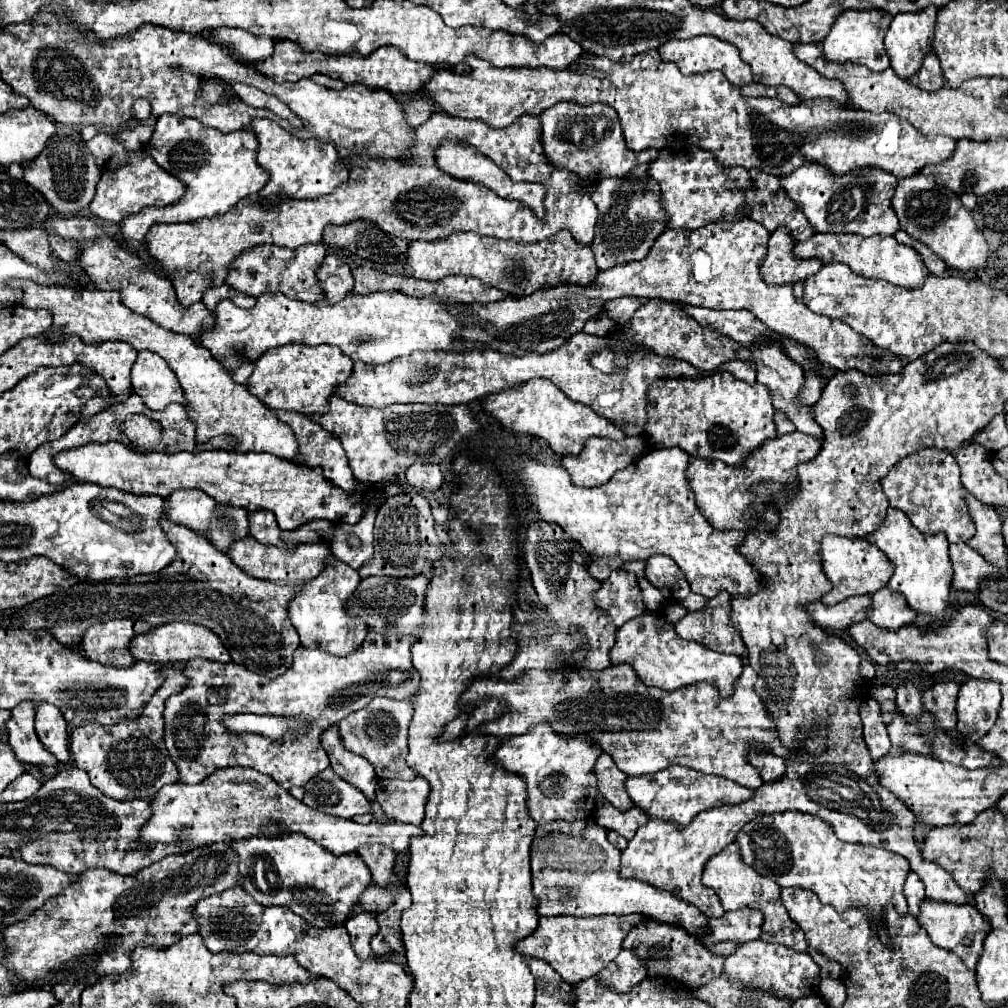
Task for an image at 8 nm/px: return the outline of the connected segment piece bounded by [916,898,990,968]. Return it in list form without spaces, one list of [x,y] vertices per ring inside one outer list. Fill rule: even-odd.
[[[926,898],[920,904],[920,914],[918,914],[916,920],[928,932],[930,940],[936,946],[956,952],[968,968],[976,966],[976,962],[978,962],[980,954],[982,954],[984,938],[990,932],[990,924],[988,924],[988,920],[972,904],[956,906],[954,902],[928,902],[928,898]]]

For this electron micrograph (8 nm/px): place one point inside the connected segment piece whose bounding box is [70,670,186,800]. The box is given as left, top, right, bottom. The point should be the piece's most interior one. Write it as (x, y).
(129, 760)

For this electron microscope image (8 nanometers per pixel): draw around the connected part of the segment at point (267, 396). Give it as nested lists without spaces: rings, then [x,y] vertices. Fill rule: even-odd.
[[[282,346],[280,350],[268,350],[264,358],[256,360],[248,392],[268,408],[292,410],[306,416],[324,414],[328,412],[328,398],[334,394],[334,388],[352,374],[352,366],[352,360],[334,346]]]

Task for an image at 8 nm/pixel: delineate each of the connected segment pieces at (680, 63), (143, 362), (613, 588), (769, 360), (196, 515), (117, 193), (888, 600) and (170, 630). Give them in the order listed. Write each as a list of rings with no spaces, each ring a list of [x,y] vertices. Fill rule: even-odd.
[[[696,36],[692,40],[668,40],[664,46],[658,48],[660,58],[664,62],[674,62],[682,74],[702,74],[708,70],[720,70],[734,86],[746,86],[752,82],[752,72],[750,66],[740,58],[736,46],[720,40],[720,38],[712,38],[712,36]]]
[[[138,352],[138,360],[132,368],[132,386],[150,410],[164,410],[172,402],[184,404],[176,374],[154,352]]]
[[[616,570],[602,582],[600,590],[594,594],[594,604],[602,614],[610,616],[614,626],[622,626],[648,612],[636,576],[626,570]]]
[[[764,342],[762,346],[756,346],[752,348],[754,352],[754,360],[758,364],[758,382],[764,384],[768,390],[770,390],[770,396],[772,396],[772,404],[776,410],[782,410],[796,426],[796,430],[804,432],[804,434],[810,434],[810,436],[816,436],[816,438],[822,438],[824,436],[824,430],[816,424],[816,420],[812,418],[812,412],[810,412],[810,406],[804,406],[800,400],[798,400],[798,394],[804,386],[804,372],[802,368],[792,362],[784,350],[778,346],[778,344],[768,344]]]
[[[178,490],[168,498],[166,506],[166,514],[172,522],[184,524],[200,534],[208,532],[208,522],[214,512],[214,498],[208,498],[202,490]]]
[[[138,150],[132,154],[132,158],[144,158],[138,164],[126,164],[116,170],[106,170],[102,174],[102,180],[96,186],[94,200],[90,202],[90,212],[108,222],[122,222],[130,214],[138,214],[146,206],[170,206],[176,204],[184,196],[184,184],[176,180],[172,174],[162,170],[148,152]]]
[[[882,588],[872,598],[874,598],[874,604],[872,604],[872,610],[868,612],[868,620],[874,622],[876,626],[898,630],[914,622],[916,612],[908,606],[908,602],[904,602],[902,594]]]
[[[172,622],[172,624],[162,624],[158,628],[152,628],[150,632],[138,634],[132,638],[132,656],[136,660],[152,660],[152,662],[186,662],[196,656],[206,658],[206,660],[216,660],[216,662],[228,662],[230,654],[222,646],[220,638],[212,634],[212,630],[198,626],[198,624],[188,624],[188,622]]]

